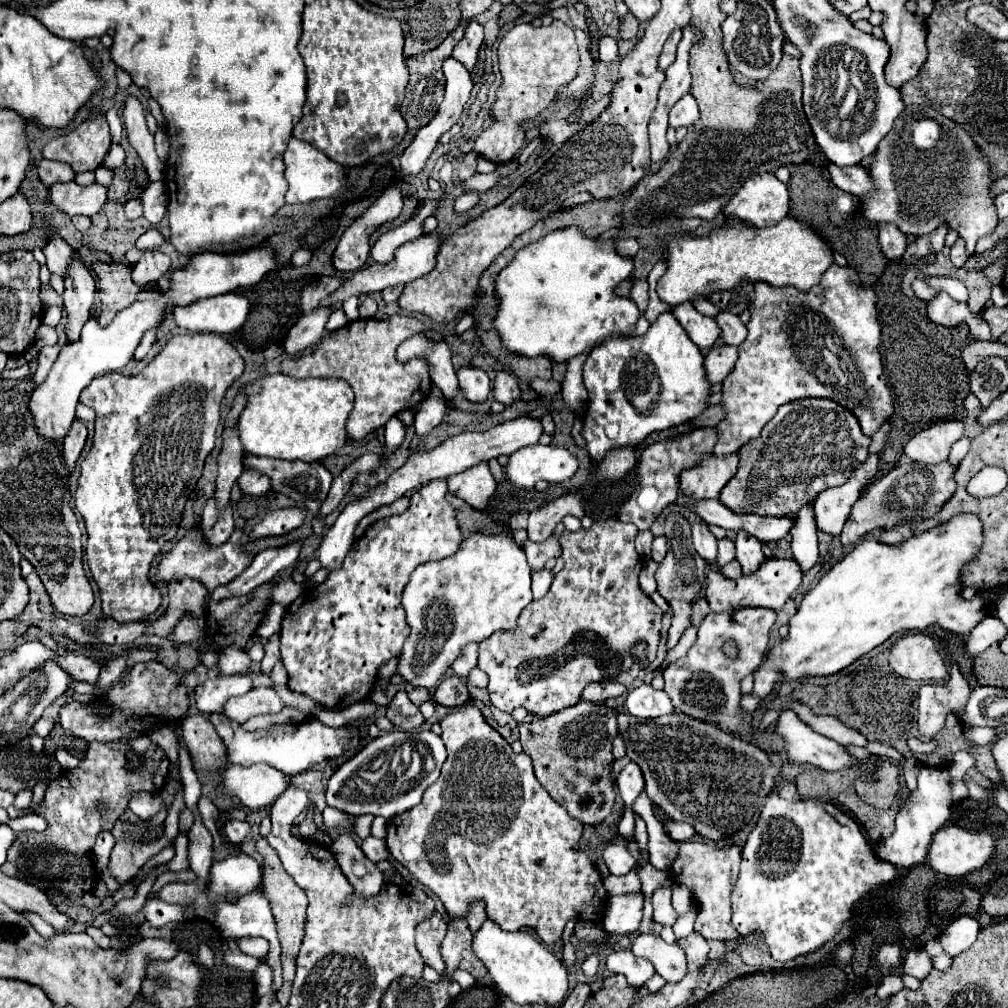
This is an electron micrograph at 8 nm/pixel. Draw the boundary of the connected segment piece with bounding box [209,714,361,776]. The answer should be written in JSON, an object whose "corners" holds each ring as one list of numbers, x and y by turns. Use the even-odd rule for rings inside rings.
{"corners":[[219,714,209,716,210,722,219,732,225,748,227,748,227,764,241,764,241,766,251,766,257,762,269,764,287,776,301,774,315,764,337,758,345,752,345,742,347,748,359,746,361,740,361,728,359,726,341,726,341,728,329,728,321,724,317,718,307,718,299,724,285,724,285,726,271,726,271,728,261,728,261,730,243,730,243,726,227,717]]}

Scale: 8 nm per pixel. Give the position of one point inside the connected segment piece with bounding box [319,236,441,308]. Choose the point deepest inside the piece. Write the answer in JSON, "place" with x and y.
{"place":[412,260]}

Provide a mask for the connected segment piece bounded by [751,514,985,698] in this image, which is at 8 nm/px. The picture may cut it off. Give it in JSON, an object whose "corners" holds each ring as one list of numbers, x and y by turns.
{"corners":[[959,514,949,522,939,524,937,528,921,536,913,536,911,540,897,546,887,546,877,540,863,540,841,562,837,562,809,594,803,596,797,614,789,622,789,634,785,638,779,638,769,648,765,662,755,670,755,686,751,694,757,698,769,696,773,686,777,682,783,682,782,673,788,673,789,682,799,681,808,676,837,674,869,650,883,644,895,632,925,630,927,626,937,622,941,628,953,634,969,636,971,630,985,618,985,604,981,598,963,600,959,572,965,562,977,556,981,544,981,522,973,514]]}

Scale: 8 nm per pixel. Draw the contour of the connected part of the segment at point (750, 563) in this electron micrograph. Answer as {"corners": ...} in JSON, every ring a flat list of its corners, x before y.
{"corners":[[743,530,737,532,735,546,737,546,737,562,741,564,743,574,751,574,751,572,755,572,755,568,759,568,763,564,765,556,761,550,761,542,757,538,753,538,751,534,747,534]]}

